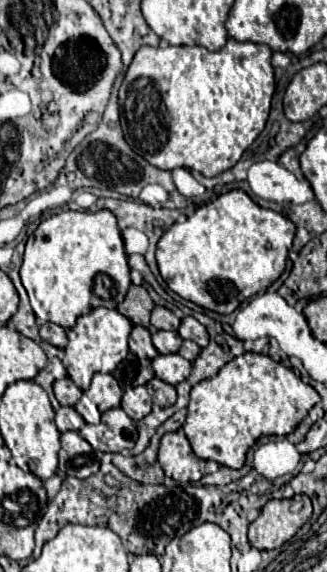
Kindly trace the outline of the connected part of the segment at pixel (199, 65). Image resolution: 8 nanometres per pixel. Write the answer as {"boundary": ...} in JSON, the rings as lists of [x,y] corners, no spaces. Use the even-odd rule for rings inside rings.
{"boundary":[[[228,38],[226,46],[218,52],[208,52],[204,46],[142,46],[120,86],[120,122],[126,142],[136,154],[142,154],[142,158],[160,170],[188,168],[206,178],[230,170],[258,138],[270,114],[274,94],[274,68],[270,58],[272,50],[266,44],[236,42],[234,38]]]}

